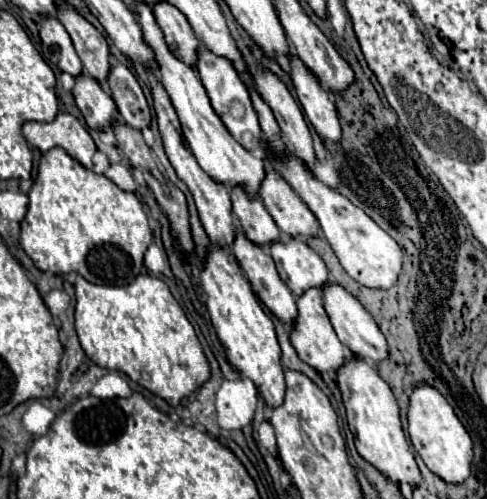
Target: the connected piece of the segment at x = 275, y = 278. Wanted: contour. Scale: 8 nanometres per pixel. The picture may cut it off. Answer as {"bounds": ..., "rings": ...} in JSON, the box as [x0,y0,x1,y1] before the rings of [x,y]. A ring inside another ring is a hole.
{"bounds":[232,231,298,325],"rings":[[[242,231],[240,235],[236,235],[236,243],[232,245],[232,251],[238,257],[244,275],[250,281],[258,299],[284,325],[294,325],[298,317],[296,299],[288,291],[288,287],[284,287],[280,275],[276,275],[276,265],[274,259],[268,255],[268,251],[260,251],[260,247],[252,247],[252,243],[248,243],[248,237]]]}

